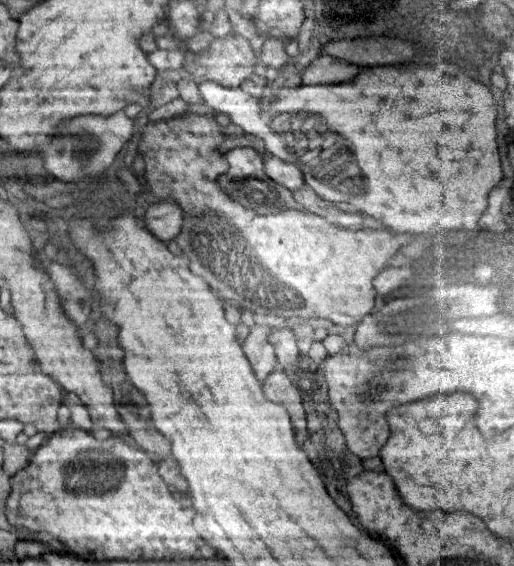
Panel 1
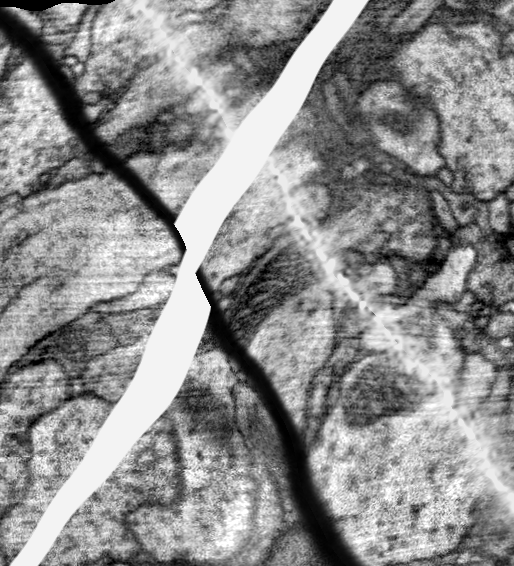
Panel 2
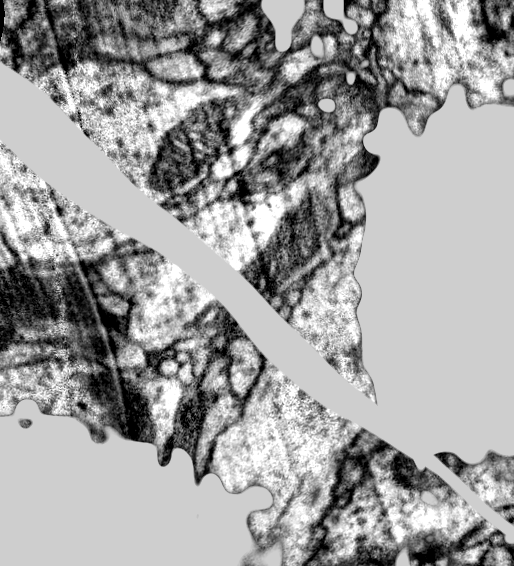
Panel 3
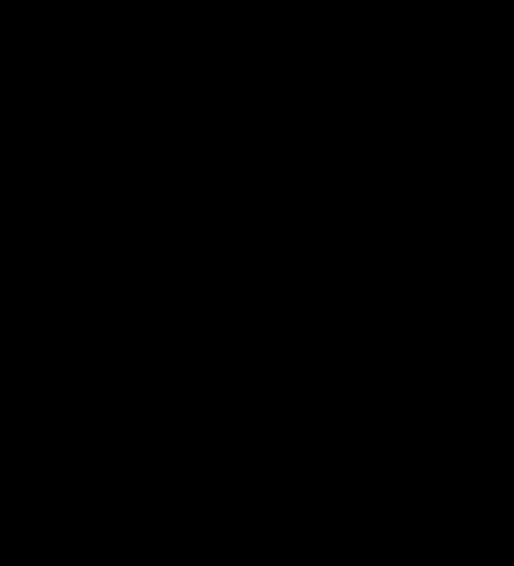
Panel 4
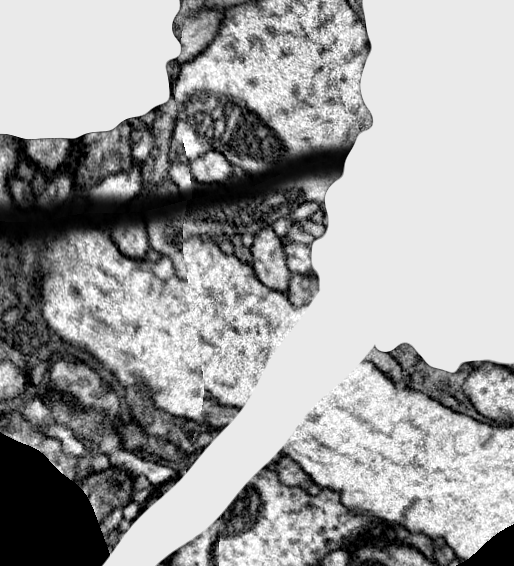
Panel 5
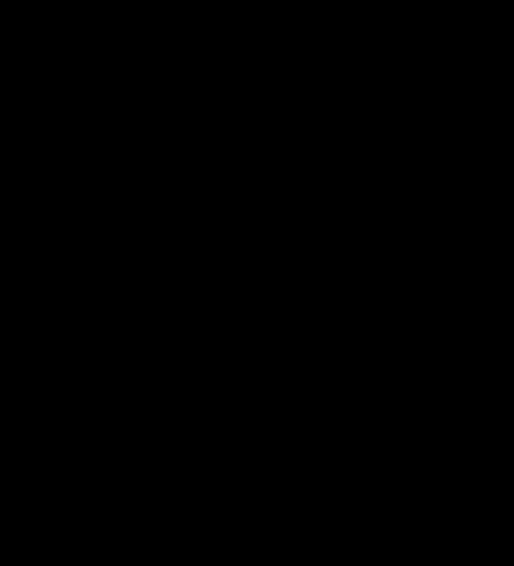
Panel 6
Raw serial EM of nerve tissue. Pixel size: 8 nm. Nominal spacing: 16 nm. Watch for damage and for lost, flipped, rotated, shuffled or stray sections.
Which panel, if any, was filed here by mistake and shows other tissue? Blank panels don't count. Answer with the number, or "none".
none

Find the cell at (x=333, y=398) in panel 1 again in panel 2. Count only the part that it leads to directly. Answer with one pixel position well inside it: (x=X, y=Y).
(x=200, y=391)

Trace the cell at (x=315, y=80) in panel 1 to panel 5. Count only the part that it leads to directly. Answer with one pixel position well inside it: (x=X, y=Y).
(x=191, y=36)

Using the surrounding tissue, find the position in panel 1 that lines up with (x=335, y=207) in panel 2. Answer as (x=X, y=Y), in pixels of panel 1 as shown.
(x=171, y=199)

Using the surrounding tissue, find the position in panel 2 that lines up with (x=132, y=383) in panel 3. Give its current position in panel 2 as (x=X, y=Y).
(x=224, y=399)

